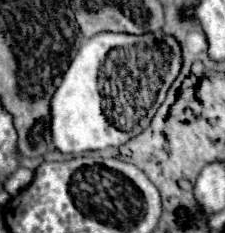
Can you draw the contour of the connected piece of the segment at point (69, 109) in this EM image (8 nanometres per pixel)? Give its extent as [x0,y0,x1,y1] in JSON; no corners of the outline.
[50,33,146,153]

